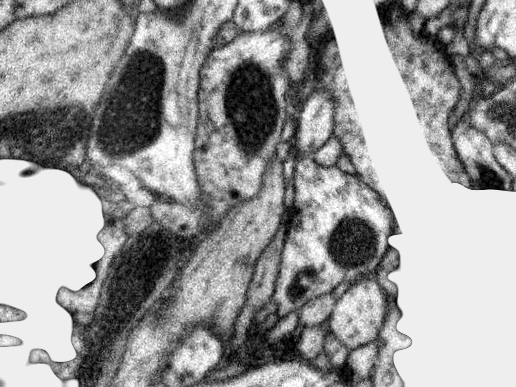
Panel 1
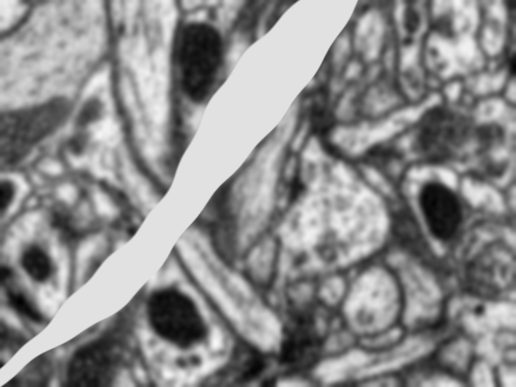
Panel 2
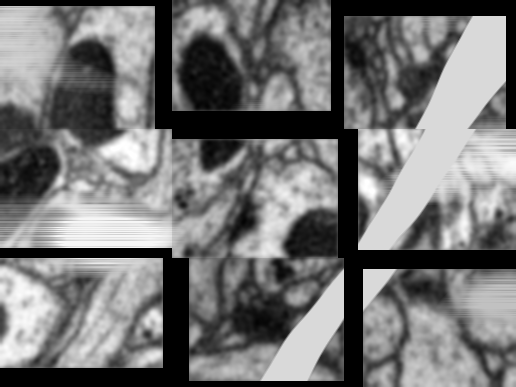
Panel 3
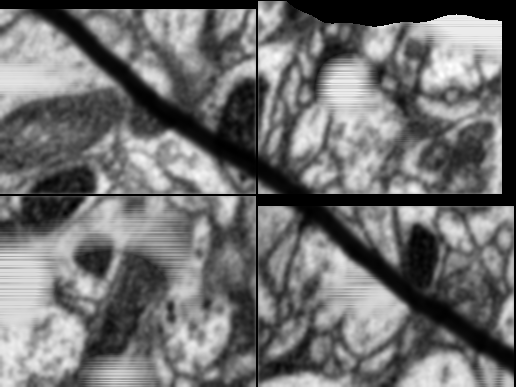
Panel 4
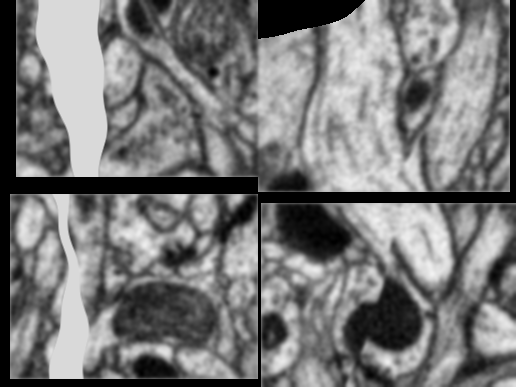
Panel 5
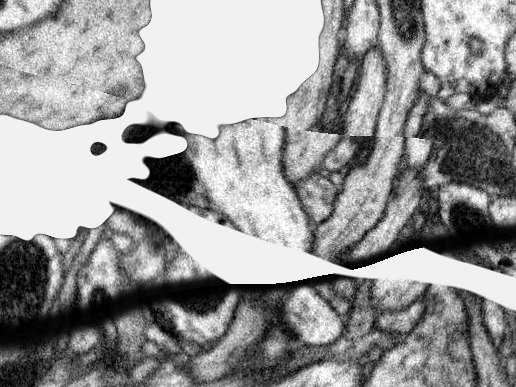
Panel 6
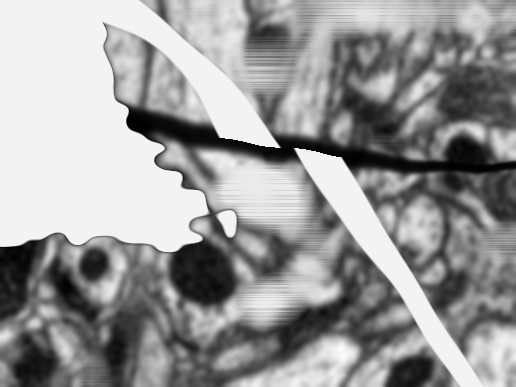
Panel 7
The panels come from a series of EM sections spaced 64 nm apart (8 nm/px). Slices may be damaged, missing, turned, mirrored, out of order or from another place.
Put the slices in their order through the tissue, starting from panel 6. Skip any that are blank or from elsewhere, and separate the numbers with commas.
6, 5, 7, 2, 4, 1, 3

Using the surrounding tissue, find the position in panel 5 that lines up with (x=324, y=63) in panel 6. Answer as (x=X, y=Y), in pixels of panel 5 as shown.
(x=490, y=73)

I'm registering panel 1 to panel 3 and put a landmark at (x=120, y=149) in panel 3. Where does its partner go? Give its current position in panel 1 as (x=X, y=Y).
(x=149, y=165)

